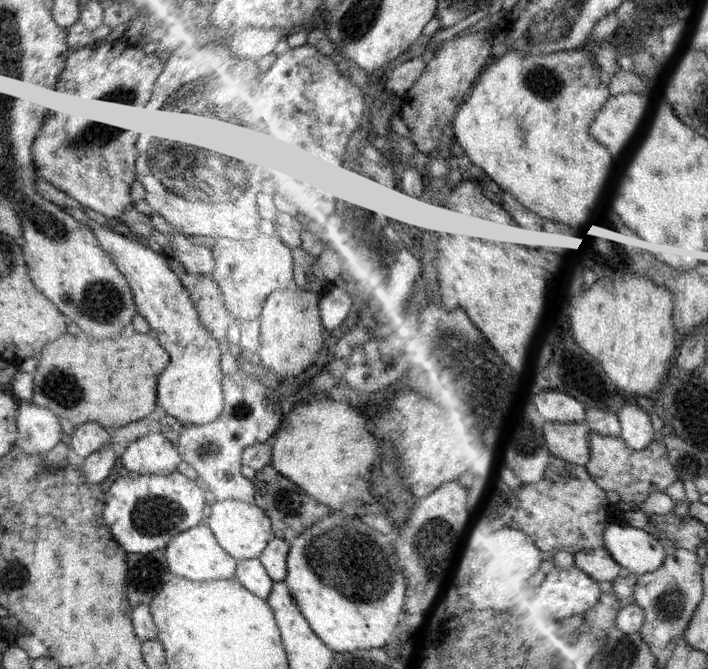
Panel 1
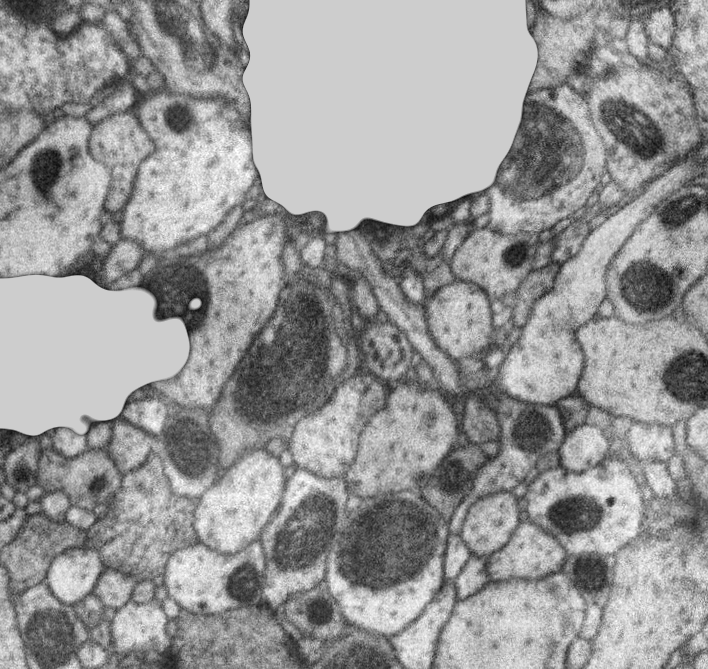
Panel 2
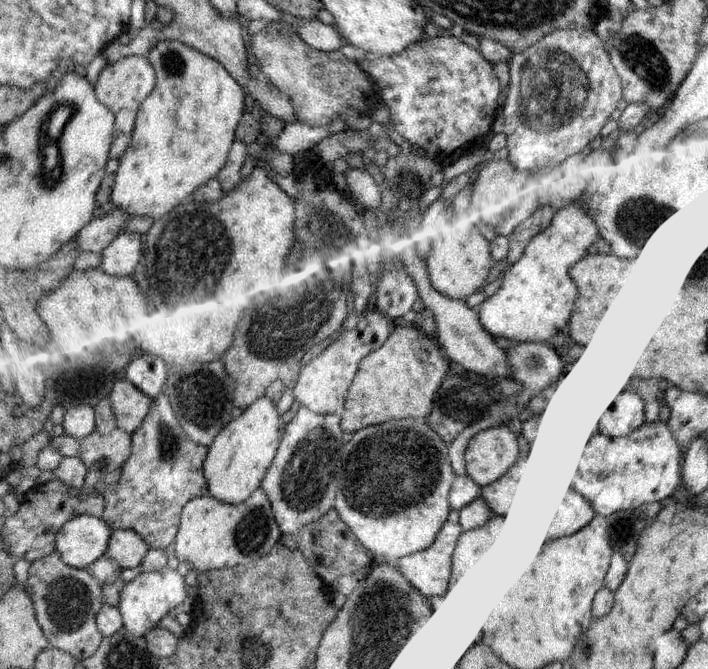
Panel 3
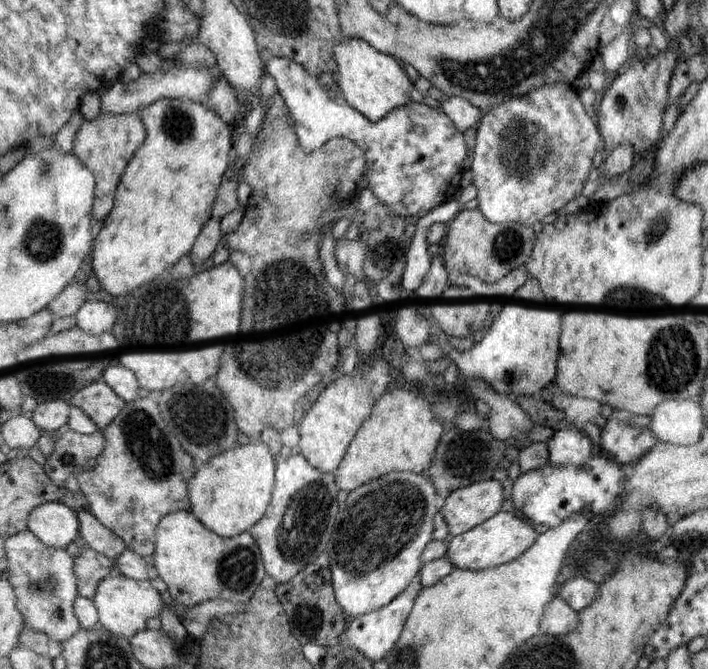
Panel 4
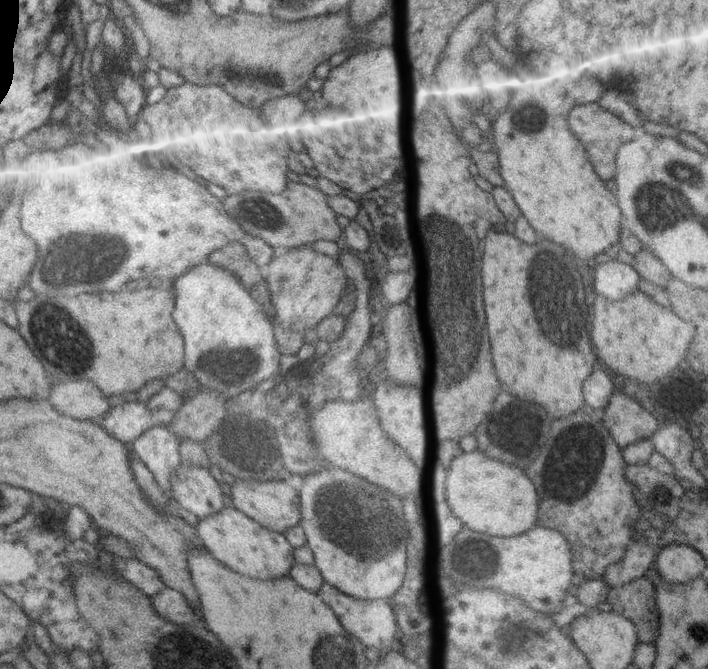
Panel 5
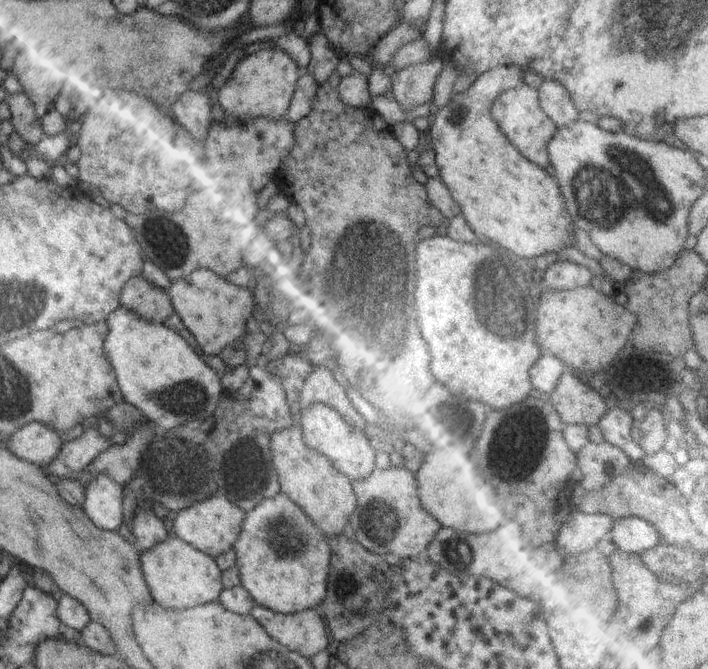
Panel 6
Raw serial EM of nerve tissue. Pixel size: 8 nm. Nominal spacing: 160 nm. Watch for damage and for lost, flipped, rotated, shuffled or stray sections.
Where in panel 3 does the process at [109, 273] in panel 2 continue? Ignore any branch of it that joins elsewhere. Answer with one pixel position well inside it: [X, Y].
[93, 238]

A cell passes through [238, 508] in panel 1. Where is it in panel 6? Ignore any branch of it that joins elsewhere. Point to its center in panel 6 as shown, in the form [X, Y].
[213, 526]

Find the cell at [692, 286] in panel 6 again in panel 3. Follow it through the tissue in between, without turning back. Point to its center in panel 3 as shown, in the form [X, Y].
[15, 293]

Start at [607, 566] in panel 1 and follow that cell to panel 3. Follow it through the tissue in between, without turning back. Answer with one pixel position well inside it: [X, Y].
[124, 547]

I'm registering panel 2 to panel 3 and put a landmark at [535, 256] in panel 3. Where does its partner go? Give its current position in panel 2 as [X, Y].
[543, 319]

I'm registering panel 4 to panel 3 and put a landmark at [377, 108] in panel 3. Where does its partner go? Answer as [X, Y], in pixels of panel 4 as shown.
[354, 166]

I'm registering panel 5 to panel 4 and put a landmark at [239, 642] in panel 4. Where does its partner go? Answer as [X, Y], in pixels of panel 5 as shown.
[465, 632]

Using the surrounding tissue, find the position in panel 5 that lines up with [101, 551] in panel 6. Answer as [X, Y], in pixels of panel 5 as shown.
[156, 516]

